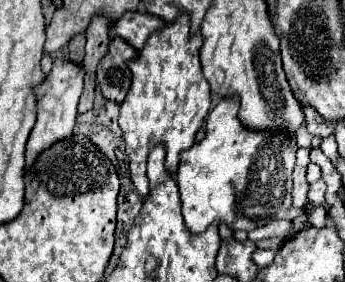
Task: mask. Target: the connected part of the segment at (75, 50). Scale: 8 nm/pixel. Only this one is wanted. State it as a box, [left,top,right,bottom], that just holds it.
[69,34,85,64]

